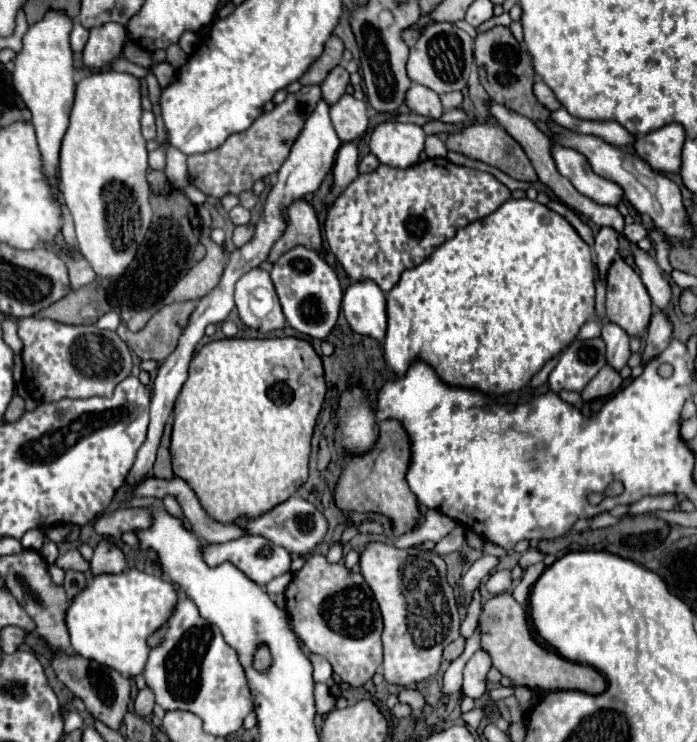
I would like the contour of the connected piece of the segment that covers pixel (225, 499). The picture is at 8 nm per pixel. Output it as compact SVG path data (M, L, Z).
M272 337L272 339L218 339L218 341L210 341L206 343L190 361L190 369L188 369L188 379L182 387L182 391L176 397L174 403L174 425L172 425L172 467L174 467L174 475L184 479L192 491L196 493L196 497L200 499L204 511L220 521L220 523L234 523L242 517L258 517L266 511L270 511L272 507L276 507L278 503L286 501L288 497L292 497L308 479L308 455L310 455L310 439L312 439L312 431L314 431L314 423L316 417L322 409L324 403L324 395L326 395L326 381L324 381L324 369L322 369L322 359L318 357L318 353L314 351L314 347L298 337Z

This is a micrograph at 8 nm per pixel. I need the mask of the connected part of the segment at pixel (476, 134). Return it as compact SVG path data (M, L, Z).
M470 125L470 127L464 127L456 133L448 133L448 139L446 139L446 149L448 151L458 151L470 159L478 159L478 161L484 161L500 171L504 171L506 175L518 179L518 181L536 181L536 171L532 169L526 153L522 151L522 147L500 127L500 125Z

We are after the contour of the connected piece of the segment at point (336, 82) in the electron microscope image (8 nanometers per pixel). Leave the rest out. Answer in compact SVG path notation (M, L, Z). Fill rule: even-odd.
M336 67L328 73L328 77L322 81L322 97L332 105L336 103L350 83L350 73L344 67Z

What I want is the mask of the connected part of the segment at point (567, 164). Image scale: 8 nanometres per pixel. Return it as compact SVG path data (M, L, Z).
M552 143L552 157L560 175L570 179L570 183L586 197L602 205L618 205L622 201L624 197L622 189L616 183L596 175L590 169L588 159L576 149L564 147L560 143Z

